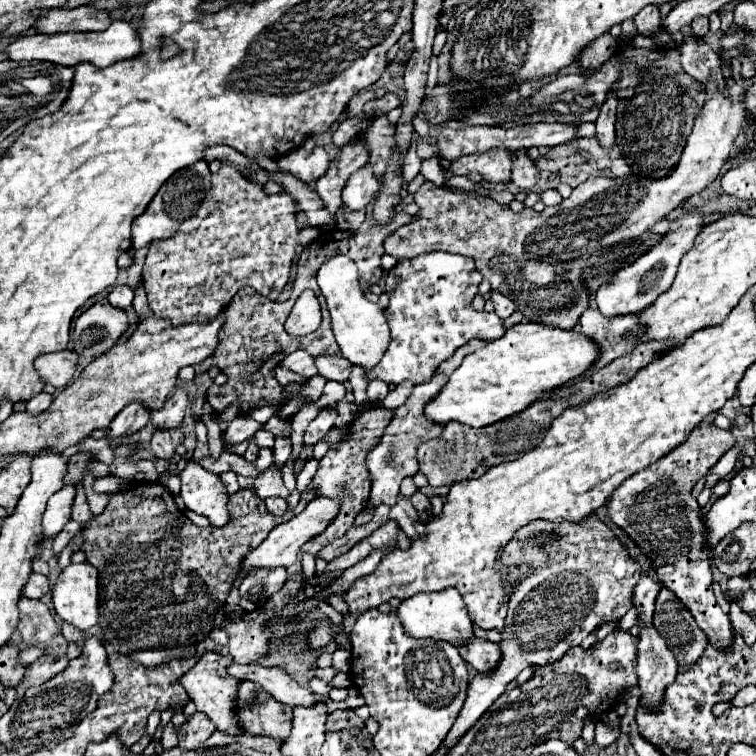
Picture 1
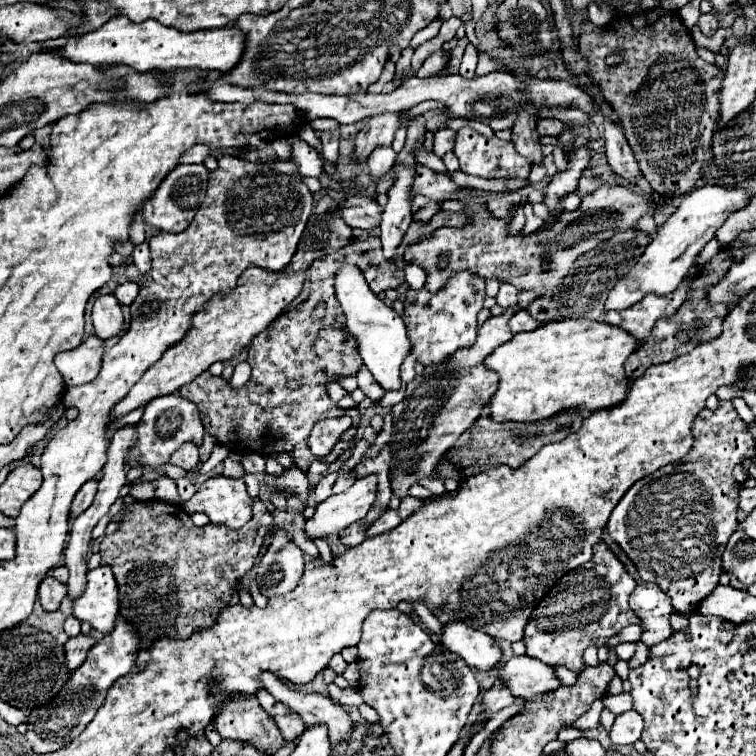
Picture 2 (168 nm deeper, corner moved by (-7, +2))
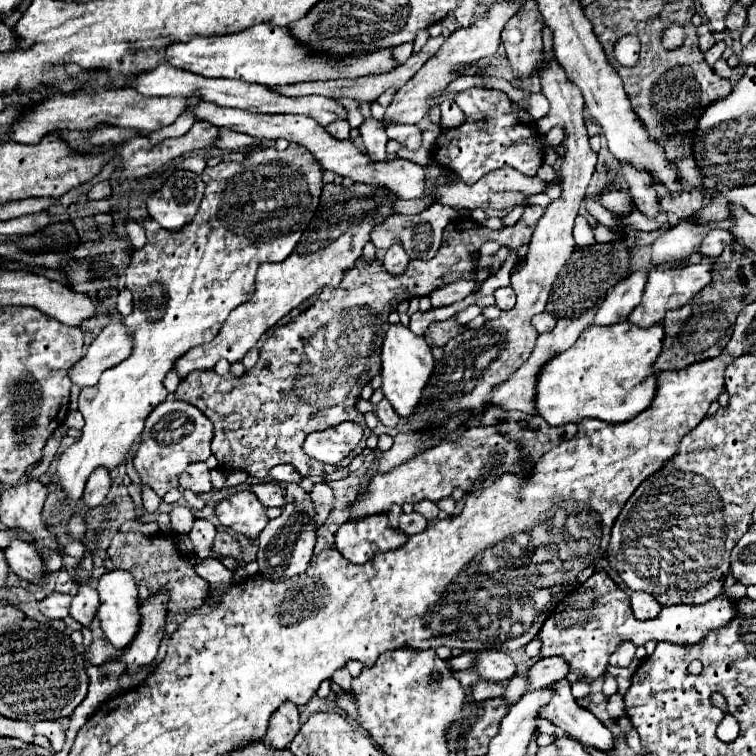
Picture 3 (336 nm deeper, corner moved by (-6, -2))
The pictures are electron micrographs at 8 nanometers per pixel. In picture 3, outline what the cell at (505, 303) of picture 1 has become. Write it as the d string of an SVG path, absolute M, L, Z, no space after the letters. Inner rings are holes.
M500 287L494 291L494 297L496 297L496 305L502 309L502 311L508 311L514 307L516 303L516 295L512 291L512 287Z

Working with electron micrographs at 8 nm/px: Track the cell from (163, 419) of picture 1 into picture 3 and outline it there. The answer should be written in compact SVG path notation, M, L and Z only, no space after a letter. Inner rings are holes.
M178 399L160 403L146 419L146 427L142 431L142 439L134 457L134 467L140 475L142 485L148 485L156 491L156 495L164 497L172 487L180 485L178 479L188 465L206 461L212 455L212 439L214 425L200 409Z

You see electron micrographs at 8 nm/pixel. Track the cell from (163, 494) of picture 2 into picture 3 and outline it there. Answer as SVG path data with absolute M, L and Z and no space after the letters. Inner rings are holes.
M174 505L172 513L170 513L170 519L172 519L172 529L180 535L188 535L192 525L194 525L194 515L190 509L184 509L182 505Z

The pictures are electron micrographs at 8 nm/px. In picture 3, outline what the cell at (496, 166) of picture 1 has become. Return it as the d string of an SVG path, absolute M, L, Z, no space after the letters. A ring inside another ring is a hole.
M474 87L456 93L454 101L466 115L466 121L456 129L448 129L438 135L438 139L444 139L436 139L432 147L432 157L438 165L454 171L466 185L476 183L486 173L504 165L512 165L524 175L536 175L544 159L544 145L540 143L540 133L538 129L526 125L516 117L516 113L512 111L512 101L506 97L506 93ZM478 121L485 121L486 127L478 129Z

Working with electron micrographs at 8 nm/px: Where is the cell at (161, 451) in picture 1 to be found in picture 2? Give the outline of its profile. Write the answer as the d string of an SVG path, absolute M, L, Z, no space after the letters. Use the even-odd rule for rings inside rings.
M189 441L189 443L183 443L173 455L171 455L171 459L169 459L173 465L179 465L179 467L183 467L185 471L189 471L189 469L195 469L197 467L197 463L199 463L199 447L193 443L193 441Z

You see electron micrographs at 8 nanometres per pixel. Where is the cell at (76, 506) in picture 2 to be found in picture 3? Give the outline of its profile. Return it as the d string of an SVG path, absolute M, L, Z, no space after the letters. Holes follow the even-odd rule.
M98 467L98 471L94 471L90 477L88 477L88 483L86 483L86 489L84 489L84 501L88 507L98 507L104 497L108 495L112 487L112 479L110 479L110 471L104 469L104 467Z

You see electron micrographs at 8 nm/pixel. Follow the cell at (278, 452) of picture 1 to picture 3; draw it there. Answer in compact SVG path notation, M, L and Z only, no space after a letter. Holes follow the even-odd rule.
M318 483L318 487L314 487L314 491L310 493L310 497L316 503L316 523L324 523L328 513L334 509L334 493L326 483Z

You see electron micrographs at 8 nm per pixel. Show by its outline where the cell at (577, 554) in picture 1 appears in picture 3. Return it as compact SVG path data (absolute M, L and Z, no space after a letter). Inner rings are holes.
M596 571L586 583L578 585L564 601L560 601L556 611L548 617L544 629L540 629L538 633L538 637L542 639L540 655L564 657L572 673L582 673L588 681L594 681L604 675L610 655L624 641L630 641L634 645L644 645L646 641L696 645L708 635L708 631L722 627L722 623L730 623L732 615L736 615L736 605L732 603L732 599L718 595L704 605L662 607L660 619L638 621L632 615L627 593L618 589L604 571Z

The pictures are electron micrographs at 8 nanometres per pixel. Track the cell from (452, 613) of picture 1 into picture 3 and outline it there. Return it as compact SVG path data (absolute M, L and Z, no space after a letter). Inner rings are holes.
M496 649L478 651L474 669L478 671L478 675L482 679L488 679L488 681L506 681L518 673L512 657L508 653L500 653Z

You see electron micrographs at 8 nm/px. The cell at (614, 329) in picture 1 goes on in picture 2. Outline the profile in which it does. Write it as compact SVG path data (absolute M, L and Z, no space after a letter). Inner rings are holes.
M687 279L681 283L681 287L677 287L669 295L645 295L645 299L641 299L629 309L605 311L601 319L613 327L621 327L637 341L643 341L645 337L651 335L655 321L661 317L665 319L671 317L685 299L687 299Z

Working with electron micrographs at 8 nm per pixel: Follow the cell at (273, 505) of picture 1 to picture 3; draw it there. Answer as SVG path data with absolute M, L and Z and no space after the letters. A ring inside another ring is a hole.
M258 483L258 485L250 485L248 489L252 489L256 493L256 497L260 499L260 503L264 507L282 507L284 505L284 489L278 483Z

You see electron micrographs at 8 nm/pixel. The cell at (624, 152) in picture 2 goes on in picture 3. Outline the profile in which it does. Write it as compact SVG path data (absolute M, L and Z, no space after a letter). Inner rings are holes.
M622 165L622 173L626 177L630 195L634 197L636 209L642 211L646 217L654 219L658 215L658 195L654 191L654 179L646 171L636 171L634 167Z

